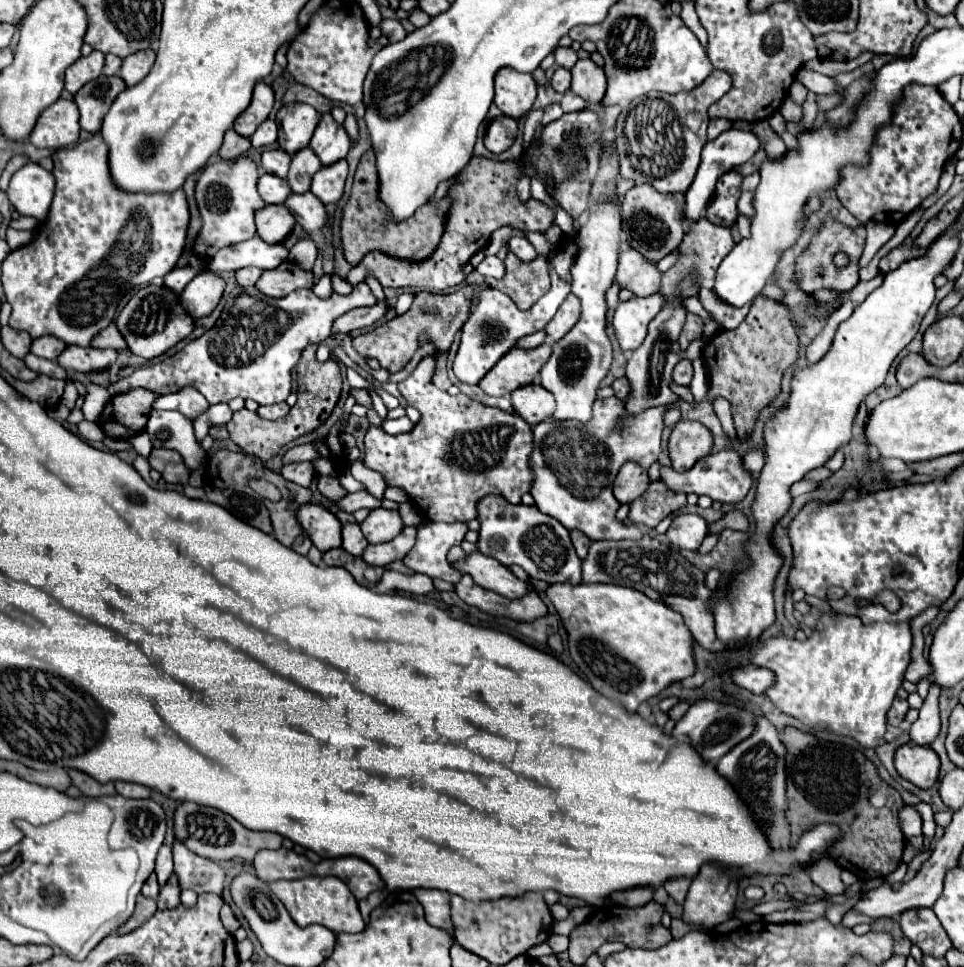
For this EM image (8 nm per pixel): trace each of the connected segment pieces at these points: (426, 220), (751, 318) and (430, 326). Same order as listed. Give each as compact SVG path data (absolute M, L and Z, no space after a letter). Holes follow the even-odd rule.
M368 149L358 163L350 199L342 207L340 239L342 239L344 259L352 267L356 267L362 261L362 257L370 251L382 251L384 255L390 255L390 257L400 259L400 261L406 259L406 261L412 261L412 263L420 263L424 259L430 259L432 253L436 251L442 235L444 235L446 217L448 217L450 205L452 205L452 199L444 197L438 203L434 203L430 199L410 219L396 221L388 215L388 209L378 195L378 187L380 187L380 183L378 183L378 169L376 169L374 149Z
M758 295L754 299L754 303L750 307L750 313L744 319L744 323L740 323L740 327L736 327L734 331L722 329L718 332L706 345L702 359L704 359L704 365L706 365L708 375L710 375L708 399L712 401L714 397L722 395L730 401L736 433L738 433L740 439L746 439L750 435L754 423L756 423L758 411L762 411L778 395L784 369L792 367L794 361L798 359L798 335L796 335L796 327L790 321L788 309L778 301L772 301L772 299L766 299L766 297Z
M460 287L454 293L448 295L440 295L440 293L426 293L420 291L414 295L414 301L410 305L410 309L402 315L402 317L394 317L390 321L386 321L384 325L368 331L360 336L352 339L352 346L361 355L368 355L378 359L380 367L384 367L386 371L402 371L408 361L412 359L414 351L418 349L418 339L420 335L426 335L430 343L434 343L436 347L436 355L442 355L450 349L456 331L462 329L468 313L470 313L470 305L472 305L472 289L470 287ZM426 305L434 305L440 309L440 313L436 317L422 313L422 307Z

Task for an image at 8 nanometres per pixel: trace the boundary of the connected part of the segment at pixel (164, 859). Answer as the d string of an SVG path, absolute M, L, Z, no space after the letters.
M162 845L160 851L158 851L158 857L156 857L156 875L158 875L160 887L172 875L172 849L168 845Z

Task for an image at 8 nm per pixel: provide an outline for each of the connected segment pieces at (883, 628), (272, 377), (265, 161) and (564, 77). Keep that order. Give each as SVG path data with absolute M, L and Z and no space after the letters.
M832 609L832 613L820 615L816 629L806 641L770 637L764 643L758 639L754 645L756 653L750 661L758 661L760 667L776 675L766 695L778 709L808 727L848 735L862 747L878 747L886 733L886 711L910 665L910 621L864 625L860 617Z
M366 283L352 289L350 295L330 295L320 299L312 289L298 289L288 297L274 299L262 295L256 287L236 287L226 299L220 319L200 339L190 341L182 351L160 363L144 365L130 377L108 387L110 395L120 395L132 389L148 389L156 395L174 393L186 385L196 387L208 403L228 403L234 397L252 399L258 405L274 405L290 395L290 371L300 361L308 345L322 343L330 337L332 321L356 307L370 307L376 299Z
M270 149L270 151L262 153L262 169L266 173L278 175L282 179L286 179L286 175L288 175L290 161L292 161L292 155L282 149Z
M558 67L556 73L554 73L554 77L552 77L552 87L554 87L554 91L558 91L558 93L568 91L568 89L570 89L570 79L572 79L572 77L570 77L570 71Z

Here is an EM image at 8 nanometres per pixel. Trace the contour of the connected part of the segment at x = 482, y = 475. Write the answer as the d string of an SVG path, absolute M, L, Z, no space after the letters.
M424 357L418 367L412 371L410 377L398 383L398 389L408 405L416 407L422 413L422 419L416 423L416 427L410 433L404 435L388 435L380 427L370 427L364 439L366 451L364 451L364 465L368 469L374 469L382 473L392 487L404 489L412 503L418 505L422 515L430 521L444 521L444 523L456 523L456 521L472 521L476 519L478 511L476 505L486 495L500 495L508 503L518 505L522 495L530 491L534 483L534 473L530 469L530 455L532 455L532 427L516 413L502 411L498 407L488 407L476 399L470 399L464 393L458 393L456 397L440 391L432 383L434 373L434 357Z

